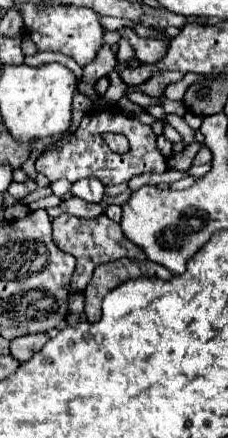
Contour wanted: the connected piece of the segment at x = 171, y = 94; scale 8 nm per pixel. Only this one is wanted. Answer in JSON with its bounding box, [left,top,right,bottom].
[164,73,205,101]

